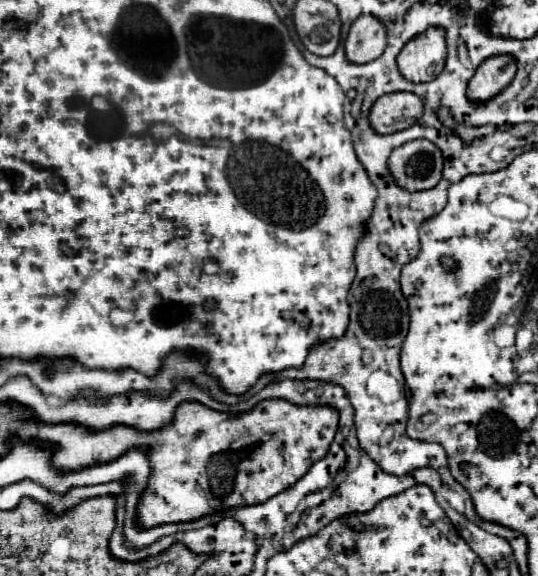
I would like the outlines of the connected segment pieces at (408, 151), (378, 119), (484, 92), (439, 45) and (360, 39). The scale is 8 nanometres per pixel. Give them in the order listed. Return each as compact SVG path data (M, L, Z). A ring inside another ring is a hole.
M427 139L407 141L393 149L389 171L395 183L407 191L433 189L441 179L443 155L439 147Z
M397 91L383 95L371 109L371 125L377 133L387 135L411 127L423 115L423 99L415 93Z
M495 55L485 59L473 79L469 81L469 97L475 101L487 101L505 89L517 73L517 61L513 55Z
M429 27L413 37L399 53L397 65L409 81L433 81L445 67L447 43L443 27Z
M361 15L345 41L347 59L353 63L369 63L377 59L387 47L387 29L373 15Z

